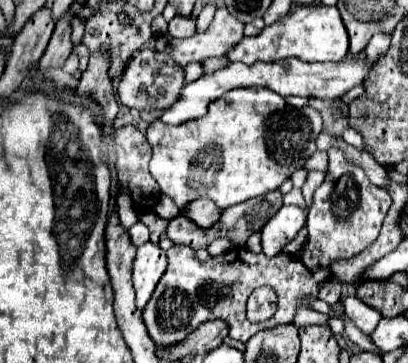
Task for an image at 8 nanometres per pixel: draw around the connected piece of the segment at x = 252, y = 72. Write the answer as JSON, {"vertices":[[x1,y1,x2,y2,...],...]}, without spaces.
{"vertices":[[363,54,359,56,349,56,341,62,317,62,317,64,307,64,299,58,287,58,279,62,255,62,253,66,243,66,243,62,231,62,223,70,217,70,215,74,203,74,199,80,187,84,183,88,183,96,161,114,161,122,179,126,189,120,199,120,207,114,207,106,217,100,221,94,233,90,233,88,243,88,243,86,263,86,279,96,305,96,305,98,323,98,323,100,339,100,341,94,351,90,357,84,363,84,365,74,373,66,363,60]]}

